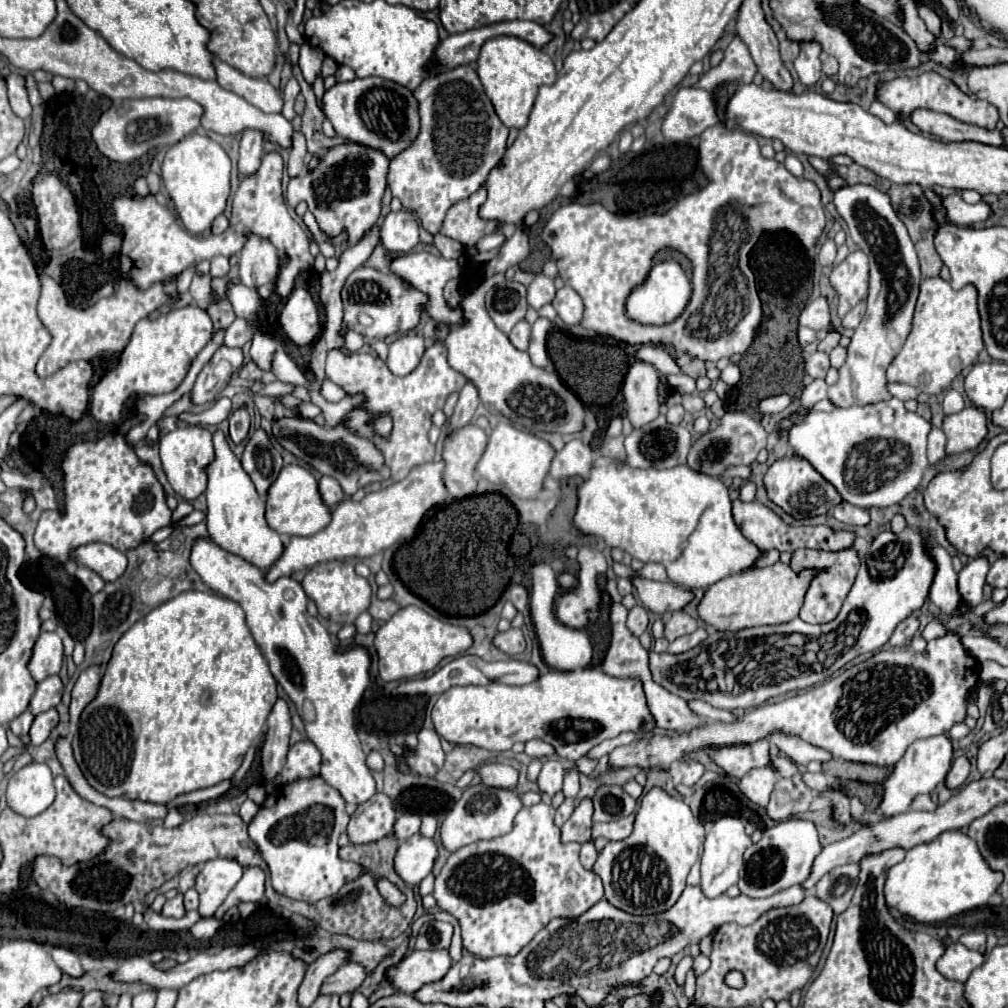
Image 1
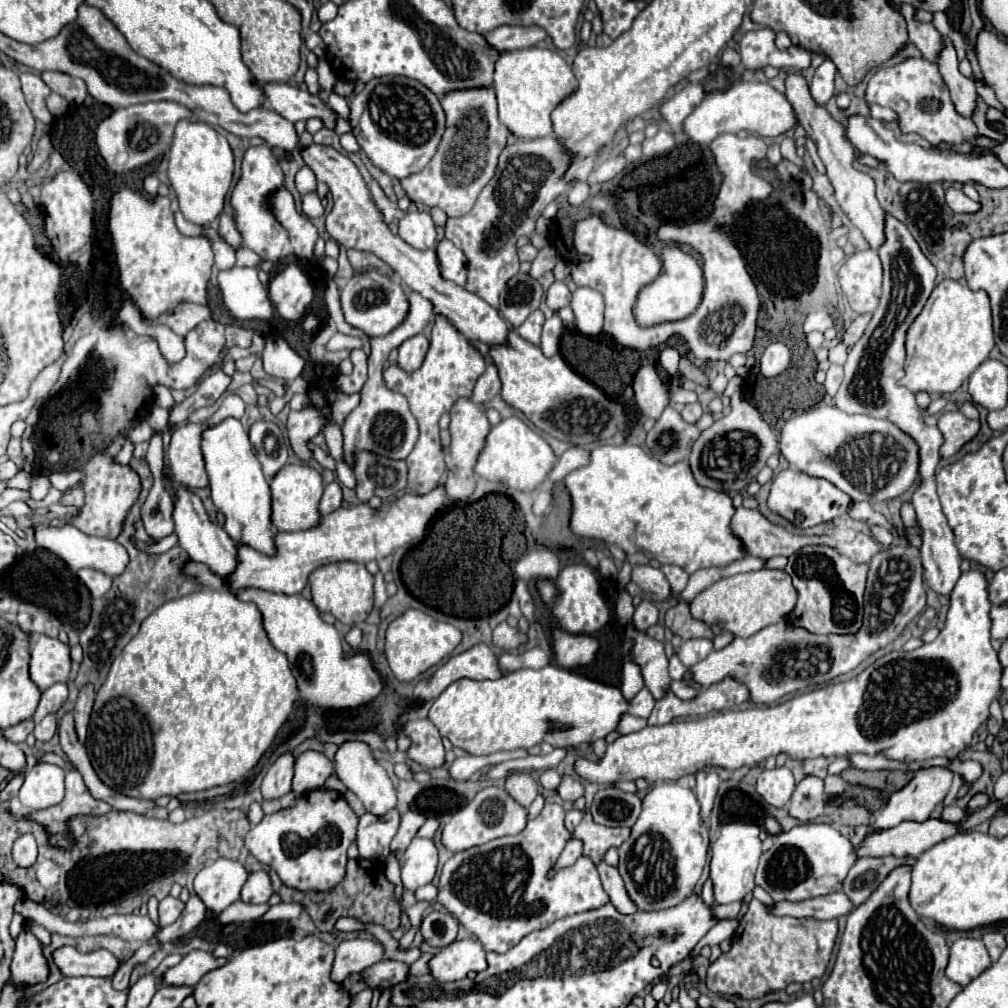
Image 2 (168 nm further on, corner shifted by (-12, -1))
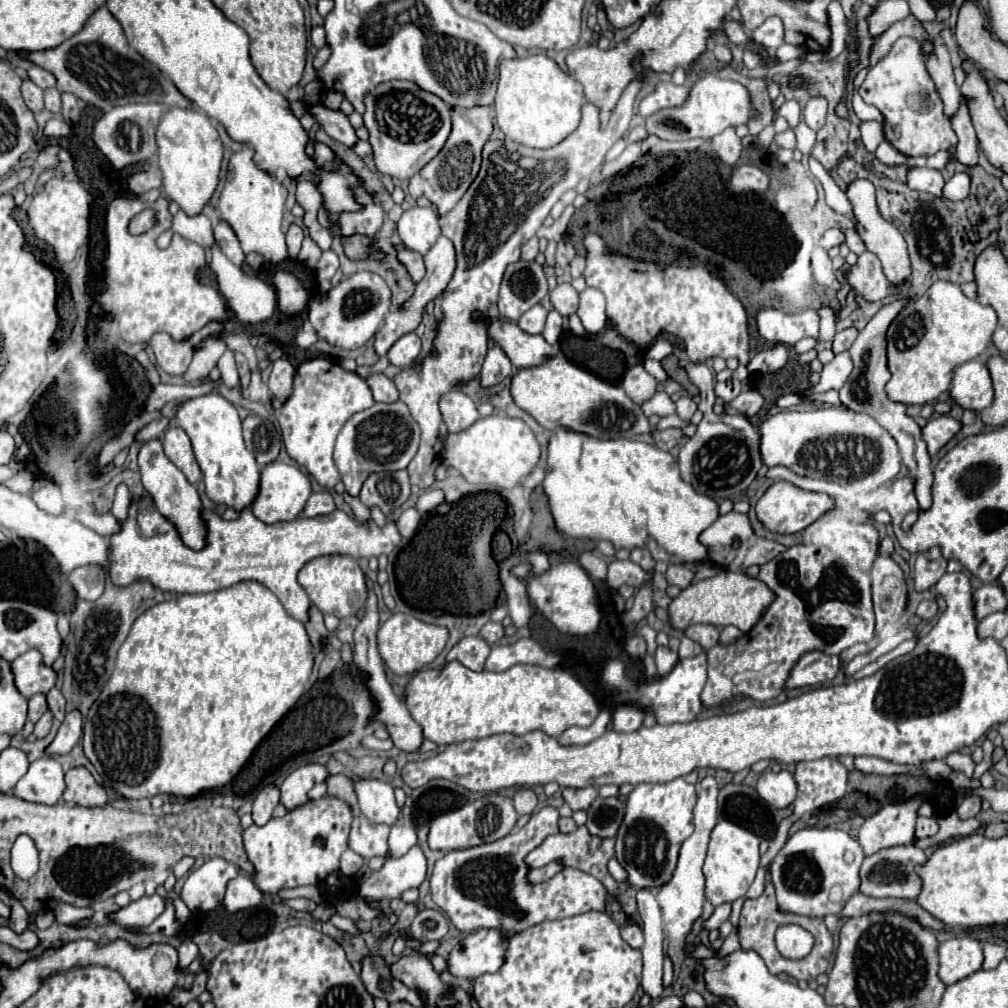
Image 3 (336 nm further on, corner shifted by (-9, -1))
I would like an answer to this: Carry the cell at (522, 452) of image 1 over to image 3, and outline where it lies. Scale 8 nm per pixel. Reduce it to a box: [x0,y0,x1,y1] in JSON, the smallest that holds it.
[442,416,540,488]

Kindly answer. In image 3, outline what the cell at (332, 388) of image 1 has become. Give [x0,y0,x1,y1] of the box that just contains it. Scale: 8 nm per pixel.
[366,374,398,404]

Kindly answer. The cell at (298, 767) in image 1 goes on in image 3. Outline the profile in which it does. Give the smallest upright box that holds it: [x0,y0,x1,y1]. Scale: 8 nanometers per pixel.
[280,764,328,810]

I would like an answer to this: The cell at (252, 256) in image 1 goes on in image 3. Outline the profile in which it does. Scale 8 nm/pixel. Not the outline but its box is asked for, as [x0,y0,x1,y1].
[215,148,288,262]

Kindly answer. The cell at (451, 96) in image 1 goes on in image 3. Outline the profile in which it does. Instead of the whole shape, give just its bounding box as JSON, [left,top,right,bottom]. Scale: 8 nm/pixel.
[408,106,492,216]

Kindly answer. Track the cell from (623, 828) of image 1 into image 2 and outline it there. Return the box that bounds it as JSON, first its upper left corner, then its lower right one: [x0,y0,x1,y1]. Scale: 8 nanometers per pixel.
[573,812,631,864]

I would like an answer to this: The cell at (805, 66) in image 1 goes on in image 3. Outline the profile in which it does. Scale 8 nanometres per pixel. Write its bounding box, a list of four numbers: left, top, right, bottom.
[804,96,828,130]

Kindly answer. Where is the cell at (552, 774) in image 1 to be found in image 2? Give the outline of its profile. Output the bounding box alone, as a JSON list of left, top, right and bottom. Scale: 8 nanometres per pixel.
[557,774,583,802]

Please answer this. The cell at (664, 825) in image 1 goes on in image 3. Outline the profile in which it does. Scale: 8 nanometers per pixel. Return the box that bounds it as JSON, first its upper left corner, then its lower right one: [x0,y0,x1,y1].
[616,778,696,888]

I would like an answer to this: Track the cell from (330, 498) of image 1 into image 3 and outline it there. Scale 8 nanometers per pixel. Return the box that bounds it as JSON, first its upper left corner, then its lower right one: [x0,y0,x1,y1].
[302,492,336,518]

